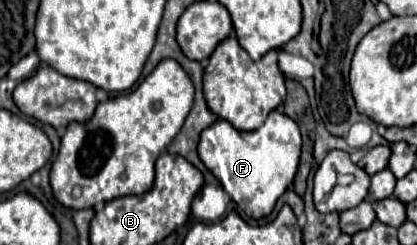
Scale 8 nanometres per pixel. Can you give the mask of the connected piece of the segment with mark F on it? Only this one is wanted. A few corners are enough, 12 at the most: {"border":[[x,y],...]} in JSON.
{"border":[[216,120],[198,154],[246,216],[264,218],[300,162],[298,124]]}

